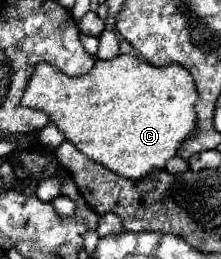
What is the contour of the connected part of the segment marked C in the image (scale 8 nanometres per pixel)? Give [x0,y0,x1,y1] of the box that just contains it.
[21,55,197,179]

